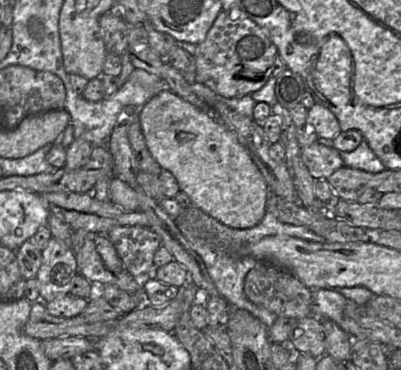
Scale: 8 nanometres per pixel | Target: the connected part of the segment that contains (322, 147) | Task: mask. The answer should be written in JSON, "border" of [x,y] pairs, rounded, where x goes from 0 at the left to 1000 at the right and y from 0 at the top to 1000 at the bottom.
{"border":[[[791,381],[753,400],[753,432],[786,486],[815,486],[845,454],[858,451],[848,408],[823,384]]]}

